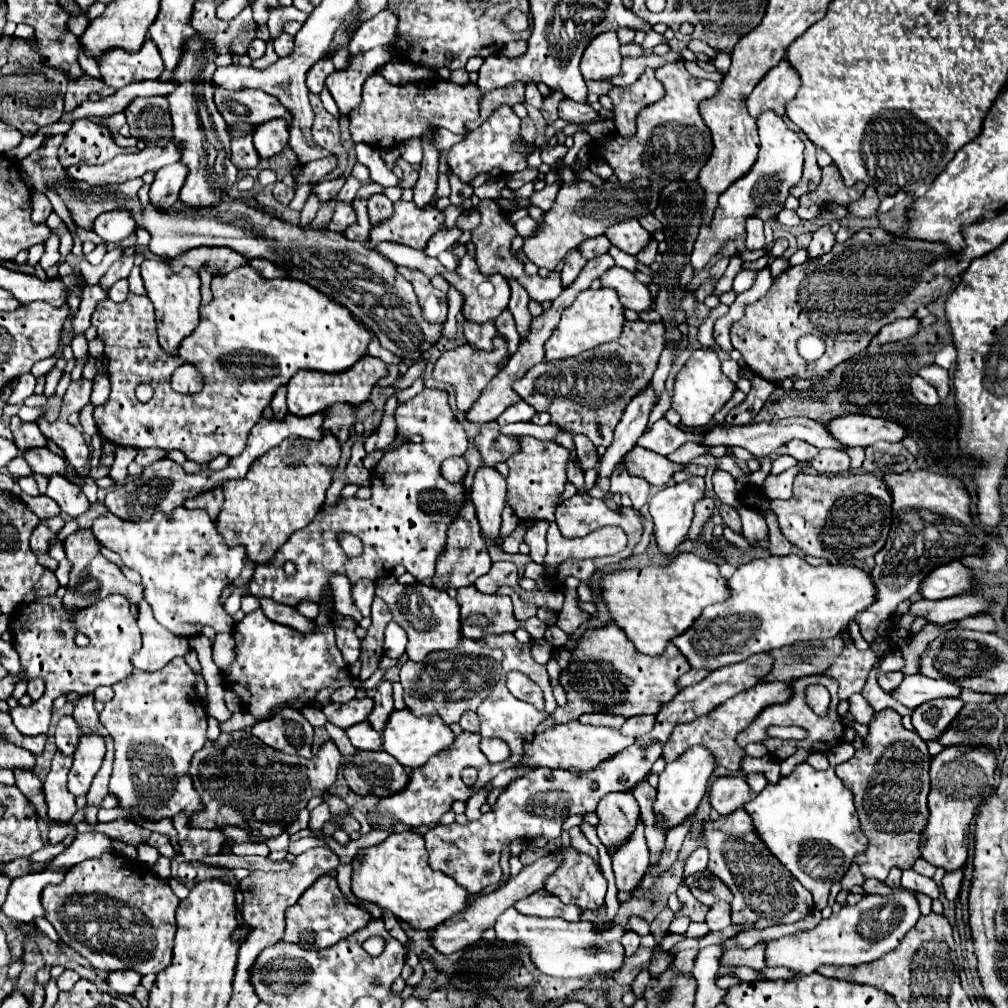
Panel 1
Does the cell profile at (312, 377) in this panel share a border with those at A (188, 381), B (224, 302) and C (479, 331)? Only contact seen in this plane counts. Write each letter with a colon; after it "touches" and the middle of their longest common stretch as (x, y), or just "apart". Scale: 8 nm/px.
A: apart
B: touches (325, 371)
C: apart

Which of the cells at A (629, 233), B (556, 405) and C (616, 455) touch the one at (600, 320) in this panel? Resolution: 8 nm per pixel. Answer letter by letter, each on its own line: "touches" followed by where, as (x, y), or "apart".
A: apart
B: touches (588, 350)
C: apart

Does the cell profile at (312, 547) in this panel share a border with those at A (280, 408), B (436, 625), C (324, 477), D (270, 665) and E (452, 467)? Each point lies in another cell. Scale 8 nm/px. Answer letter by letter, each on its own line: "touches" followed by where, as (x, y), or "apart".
A: apart
B: touches (382, 576)
C: touches (289, 537)
D: touches (321, 593)
E: touches (441, 471)

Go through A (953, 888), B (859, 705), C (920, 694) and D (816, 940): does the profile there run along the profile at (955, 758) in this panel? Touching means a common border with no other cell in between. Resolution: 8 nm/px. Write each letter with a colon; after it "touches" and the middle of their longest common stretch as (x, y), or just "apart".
A: touches (953, 871)
B: apart
C: apart
D: apart

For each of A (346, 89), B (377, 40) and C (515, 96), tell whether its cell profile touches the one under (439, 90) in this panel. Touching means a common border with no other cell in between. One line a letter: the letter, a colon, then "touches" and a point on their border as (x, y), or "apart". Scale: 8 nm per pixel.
A: touches (361, 91)
B: apart
C: touches (479, 105)

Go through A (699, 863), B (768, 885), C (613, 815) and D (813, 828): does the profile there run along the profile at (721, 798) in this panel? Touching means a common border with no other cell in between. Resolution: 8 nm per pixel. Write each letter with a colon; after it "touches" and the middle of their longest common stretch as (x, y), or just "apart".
A: apart
B: touches (732, 810)
C: apart
D: touches (748, 800)

